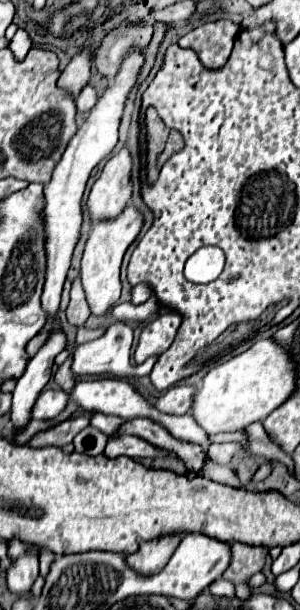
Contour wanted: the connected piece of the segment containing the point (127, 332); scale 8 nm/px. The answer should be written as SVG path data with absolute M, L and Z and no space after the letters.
M117 322L105 331L103 337L95 339L95 341L89 341L89 343L83 343L83 345L77 345L77 349L73 351L71 371L75 375L113 375L113 377L121 379L149 375L158 356L150 357L146 360L146 373L145 365L142 366L142 370L138 370L138 366L131 365L131 335L133 333L131 333L131 327L129 325L124 322Z

